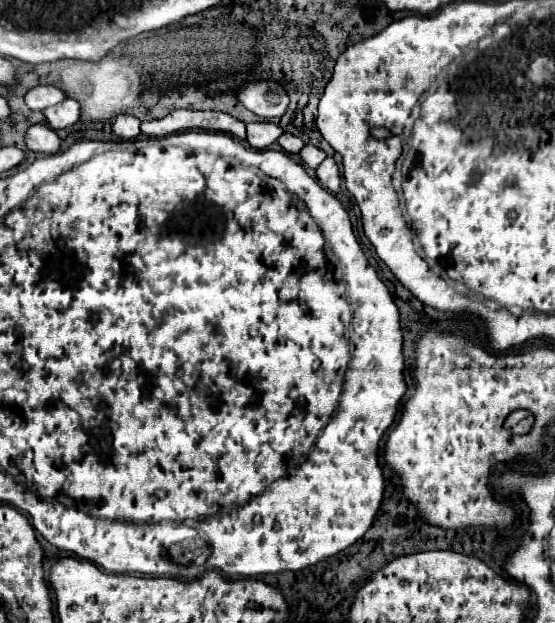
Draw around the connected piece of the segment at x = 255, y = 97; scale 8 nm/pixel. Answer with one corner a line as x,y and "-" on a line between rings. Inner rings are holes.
248,82
246,88
238,94
238,98
250,112
260,116
262,120
278,120
288,108
288,96
284,90
270,88
280,88
280,84

